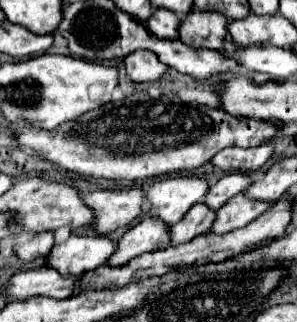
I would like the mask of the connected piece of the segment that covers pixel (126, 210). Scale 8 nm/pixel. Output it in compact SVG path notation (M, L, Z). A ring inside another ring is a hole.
M124 187L124 189L106 189L86 193L84 203L96 213L94 227L98 233L110 233L118 227L130 225L138 215L142 215L144 189L142 187Z

